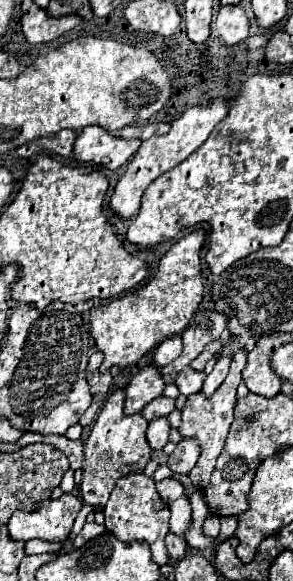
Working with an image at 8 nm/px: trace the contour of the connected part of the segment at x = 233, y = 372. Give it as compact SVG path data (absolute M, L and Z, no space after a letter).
M241 349L233 355L233 361L231 361L231 367L229 367L225 381L219 385L219 389L209 399L201 393L187 397L179 431L181 431L181 437L195 437L201 445L201 457L199 457L197 465L193 467L193 471L189 473L189 479L195 487L203 489L209 483L209 477L215 469L215 461L217 461L219 453L223 451L223 445L225 445L225 439L227 439L227 433L229 433L229 427L231 427L231 421L233 421L233 407L235 407L235 401L237 401L235 393L237 393L237 385L241 383L241 371L243 371L245 363L247 363L247 351Z

